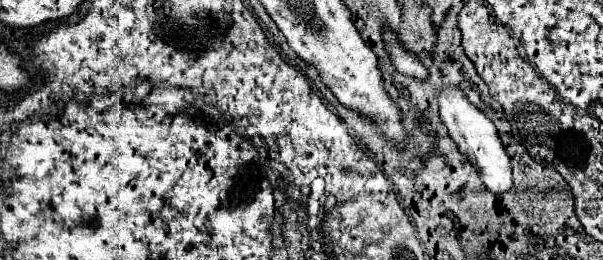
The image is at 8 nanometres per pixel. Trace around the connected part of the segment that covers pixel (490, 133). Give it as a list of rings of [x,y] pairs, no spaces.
[[[452,85],[444,87],[436,95],[436,101],[440,109],[440,119],[446,125],[448,135],[452,137],[460,153],[464,153],[472,161],[472,165],[478,169],[484,185],[496,195],[508,191],[512,187],[512,167],[494,123],[464,97],[464,91],[460,87],[452,87]]]

